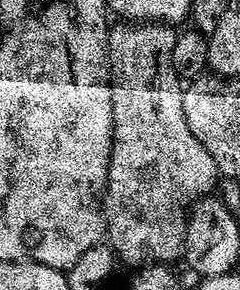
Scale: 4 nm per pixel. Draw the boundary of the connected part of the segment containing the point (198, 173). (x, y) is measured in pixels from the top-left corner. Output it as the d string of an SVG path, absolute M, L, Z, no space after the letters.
M117 21L109 28L109 84L111 85L111 105L113 106L113 144L109 158L109 176L105 186L103 210L105 212L105 233L107 242L113 248L113 254L122 264L148 265L150 263L165 263L182 254L185 246L185 224L187 209L192 208L200 199L214 194L213 186L219 180L219 172L215 165L215 157L199 145L199 141L187 126L187 117L183 114L183 83L171 61L171 49L175 49L178 32L167 23L143 23L140 21Z

